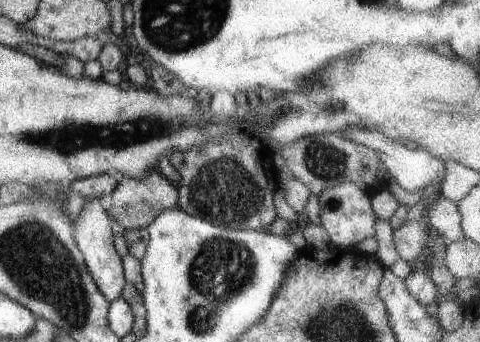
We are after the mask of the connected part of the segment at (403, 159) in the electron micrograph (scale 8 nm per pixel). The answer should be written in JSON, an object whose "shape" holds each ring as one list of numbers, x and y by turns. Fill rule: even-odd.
{"shape":[[356,125,348,128,340,136,371,148,379,156,381,164,385,166,387,172,394,177,394,180,396,180,406,192,410,192,410,194,414,194,414,192,418,192,418,190,436,190,444,178,444,161,432,156,427,150,421,149,420,147,407,146,402,142,386,138,376,130,373,131]]}

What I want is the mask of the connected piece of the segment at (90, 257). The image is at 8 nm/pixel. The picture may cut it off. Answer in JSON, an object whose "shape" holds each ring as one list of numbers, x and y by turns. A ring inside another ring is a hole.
{"shape":[[84,197,85,203,81,213,73,222,73,238,82,251,86,268,90,276,94,279,104,298,111,303,113,300,121,297,123,286,127,283,125,272,121,261,121,256,115,249,113,243,113,223,109,217,109,212,102,208,100,199,102,197]]}

